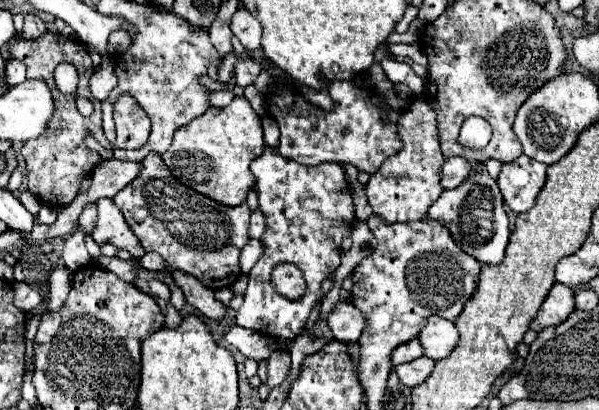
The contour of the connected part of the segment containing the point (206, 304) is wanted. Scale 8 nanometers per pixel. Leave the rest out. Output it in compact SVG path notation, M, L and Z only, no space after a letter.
M171 271L177 285L181 287L181 291L185 293L187 303L191 303L193 307L197 307L205 317L211 317L213 321L221 323L227 315L227 305L221 303L219 299L213 297L211 289L205 289L195 277L183 273L183 271Z

